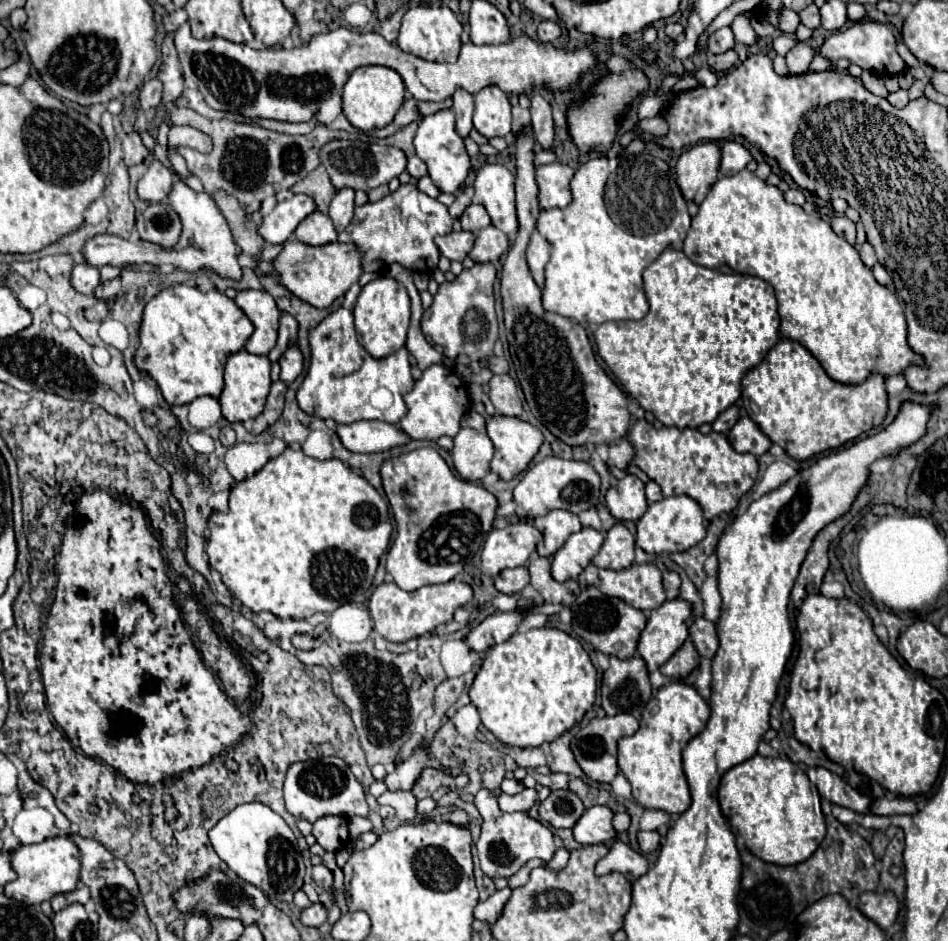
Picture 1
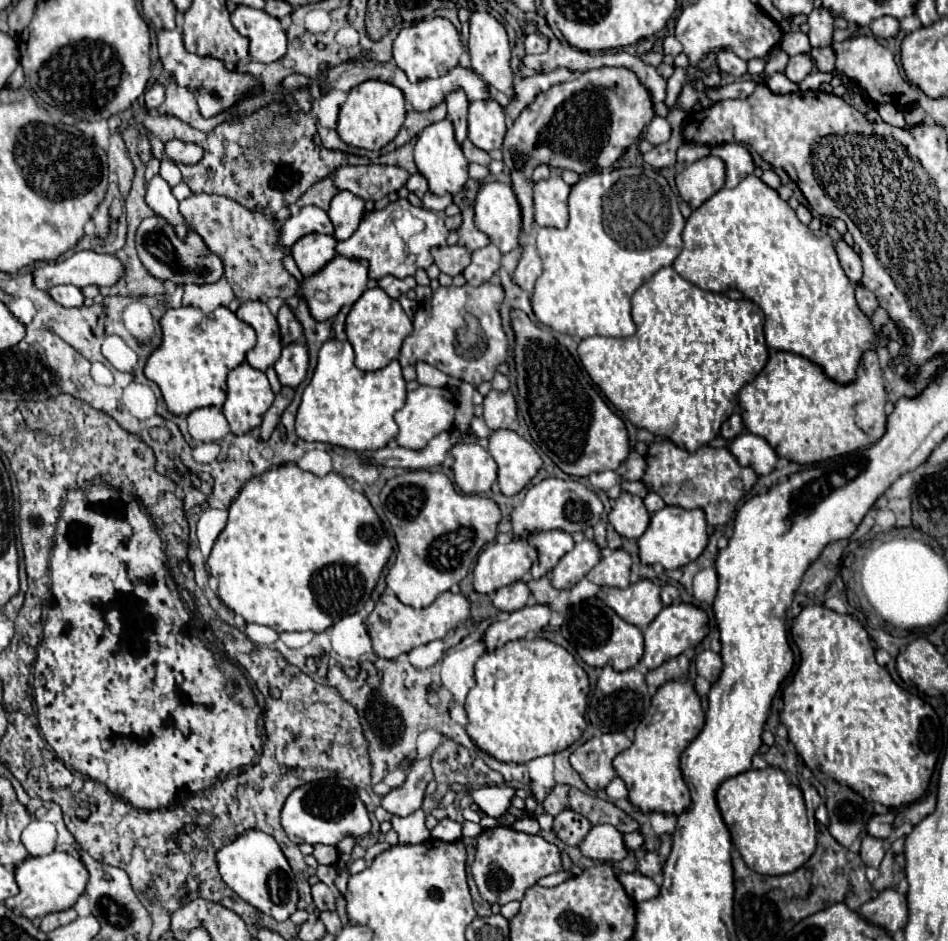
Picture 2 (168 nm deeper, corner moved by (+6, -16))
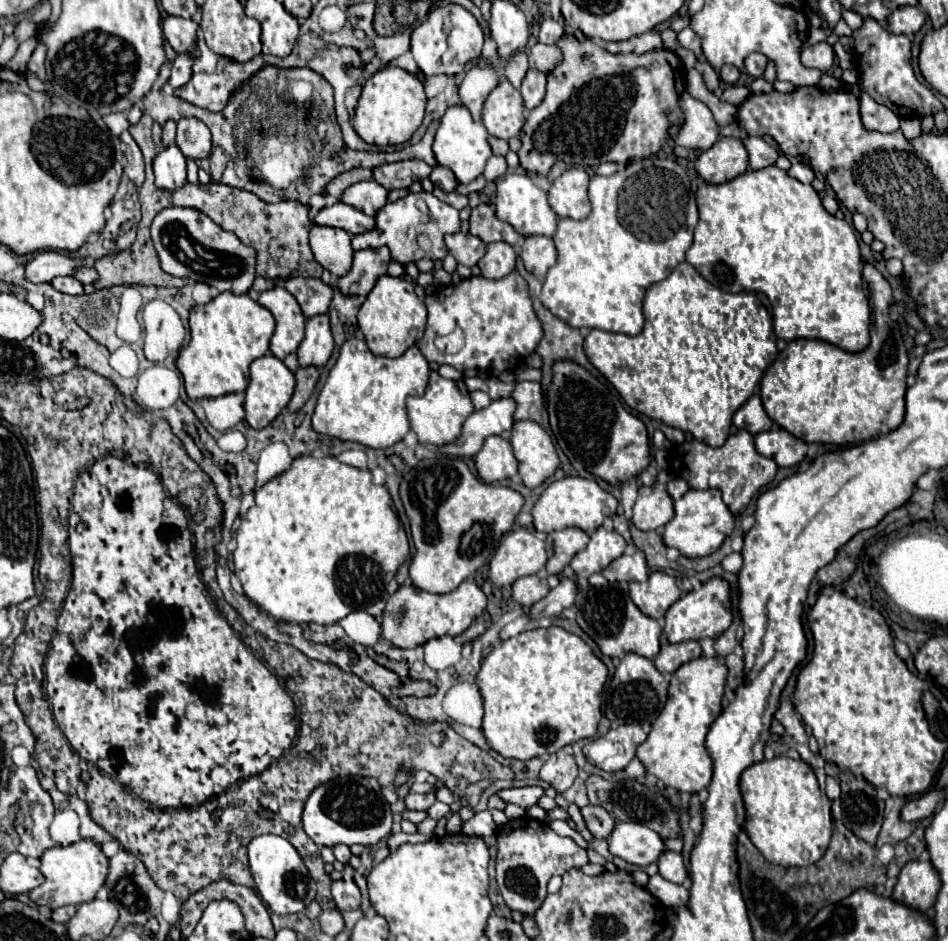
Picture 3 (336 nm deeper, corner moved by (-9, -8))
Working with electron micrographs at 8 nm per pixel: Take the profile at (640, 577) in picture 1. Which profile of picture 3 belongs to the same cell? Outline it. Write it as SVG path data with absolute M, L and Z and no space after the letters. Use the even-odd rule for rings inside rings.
M652 572L644 584L630 582L630 598L646 616L662 620L666 610L680 598L680 590L666 572Z

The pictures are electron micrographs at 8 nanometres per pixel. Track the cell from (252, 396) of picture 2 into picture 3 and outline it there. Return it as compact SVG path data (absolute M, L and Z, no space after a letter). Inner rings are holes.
M270 352L254 360L250 366L250 384L246 388L246 402L244 402L246 422L256 430L266 428L286 408L286 404L294 394L294 386L296 386L294 374L286 368L282 360L276 360L276 356L272 356Z

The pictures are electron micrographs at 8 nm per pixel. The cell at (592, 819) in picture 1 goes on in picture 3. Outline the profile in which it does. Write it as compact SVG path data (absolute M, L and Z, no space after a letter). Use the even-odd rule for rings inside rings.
M636 822L616 824L608 844L614 856L640 868L656 862L658 856L666 850L662 838L654 830Z

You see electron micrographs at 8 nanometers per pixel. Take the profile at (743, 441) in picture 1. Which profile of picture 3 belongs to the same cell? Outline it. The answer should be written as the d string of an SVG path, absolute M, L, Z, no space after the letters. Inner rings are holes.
M772 428L768 432L760 432L756 438L756 450L762 456L772 458L778 466L794 466L806 458L808 444L796 436L792 436L784 428Z

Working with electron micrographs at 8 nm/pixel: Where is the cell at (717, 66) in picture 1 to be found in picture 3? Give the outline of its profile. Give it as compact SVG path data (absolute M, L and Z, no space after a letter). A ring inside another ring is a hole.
M722 66L722 70L720 70L720 78L724 84L736 84L738 76L740 76L740 72L736 66Z

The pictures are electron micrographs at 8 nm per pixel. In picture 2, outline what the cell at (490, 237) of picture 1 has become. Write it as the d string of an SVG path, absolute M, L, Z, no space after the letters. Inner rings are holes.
M495 244L479 248L471 254L471 264L463 270L463 276L471 286L487 282L501 266L501 252Z

